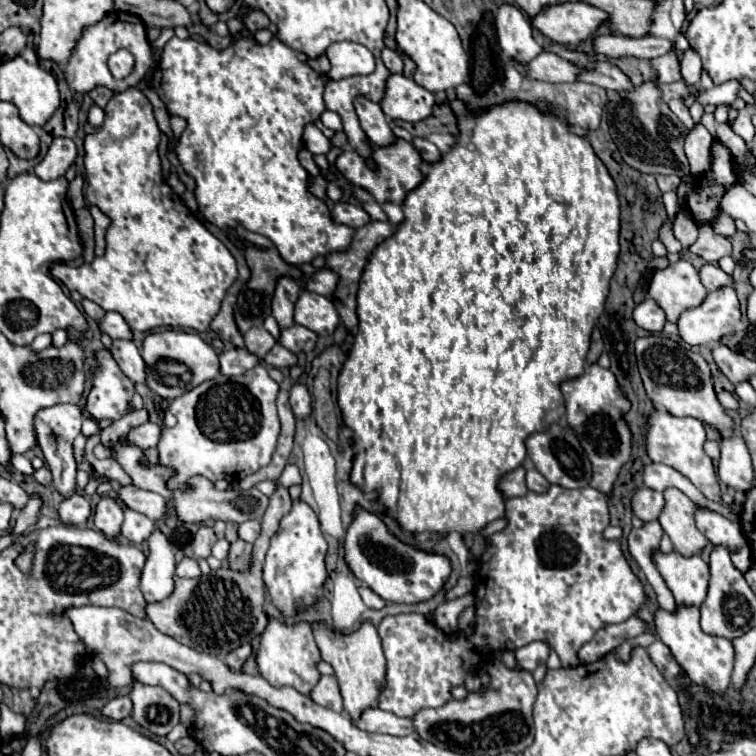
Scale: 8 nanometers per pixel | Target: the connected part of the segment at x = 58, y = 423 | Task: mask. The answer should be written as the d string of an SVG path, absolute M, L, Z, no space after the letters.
M78 405L46 407L46 409L40 409L34 419L34 429L36 429L40 449L44 453L44 459L48 463L50 471L52 471L52 479L54 479L52 485L66 499L68 499L68 495L76 493L76 461L72 455L72 441L80 435L82 419L84 419L84 413Z

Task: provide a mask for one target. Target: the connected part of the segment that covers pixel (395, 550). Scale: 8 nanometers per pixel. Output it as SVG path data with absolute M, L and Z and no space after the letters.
M356 509L354 521L346 533L346 561L352 573L366 583L374 593L378 593L384 601L392 603L420 603L432 599L450 577L450 561L444 555L426 553L412 545L398 541L386 525L364 509Z

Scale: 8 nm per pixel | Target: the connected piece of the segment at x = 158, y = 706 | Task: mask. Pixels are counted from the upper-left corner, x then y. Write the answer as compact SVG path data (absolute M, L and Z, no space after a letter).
M132 681L132 719L138 727L150 731L152 735L166 737L174 725L180 723L180 705L178 701L164 691L162 687L144 685Z

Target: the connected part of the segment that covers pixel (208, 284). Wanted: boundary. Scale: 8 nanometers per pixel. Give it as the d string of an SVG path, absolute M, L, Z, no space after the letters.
M138 87L116 93L104 107L104 125L98 131L88 131L84 137L86 163L86 201L96 205L112 219L106 233L106 253L90 265L78 269L64 263L52 267L52 275L70 291L78 291L86 299L98 303L104 311L120 313L132 329L152 331L158 327L188 327L198 333L210 329L212 319L220 311L228 287L236 281L236 261L230 251L178 201L170 185L164 181L158 157L160 129L156 125L152 105Z

